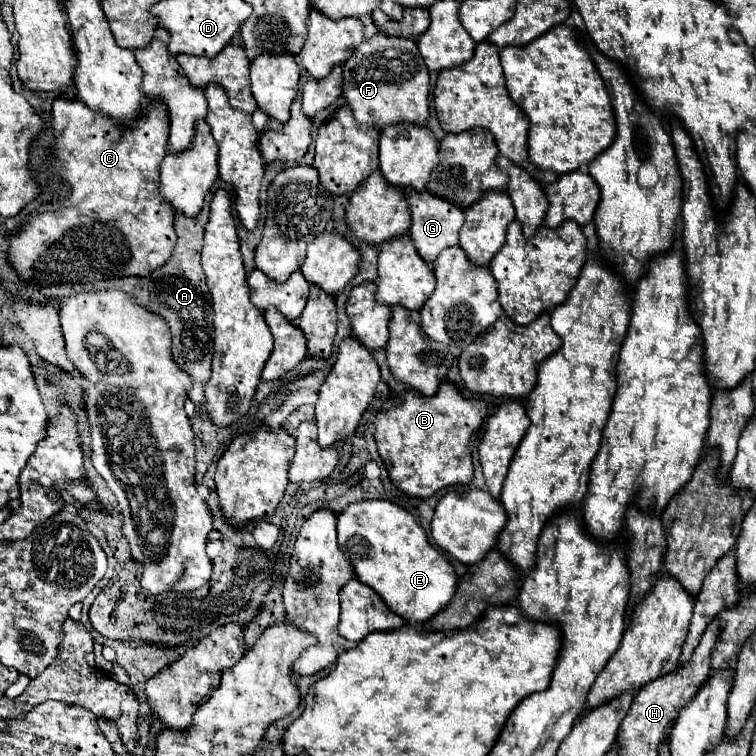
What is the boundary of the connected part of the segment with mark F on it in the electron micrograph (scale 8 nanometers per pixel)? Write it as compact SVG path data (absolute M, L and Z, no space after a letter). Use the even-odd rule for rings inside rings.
M375 33L343 65L343 95L359 123L425 125L429 119L429 73L413 37Z

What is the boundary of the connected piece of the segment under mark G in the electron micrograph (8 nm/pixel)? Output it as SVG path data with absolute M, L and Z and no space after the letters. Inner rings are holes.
M423 189L423 193L419 193L419 197L407 197L407 201L411 203L411 239L419 251L419 255L427 261L433 263L435 257L451 247L457 245L459 241L459 229L465 221L465 213L461 209L455 209L455 205L447 205L447 201L443 201L441 197L431 197L431 193L427 193L427 189Z

